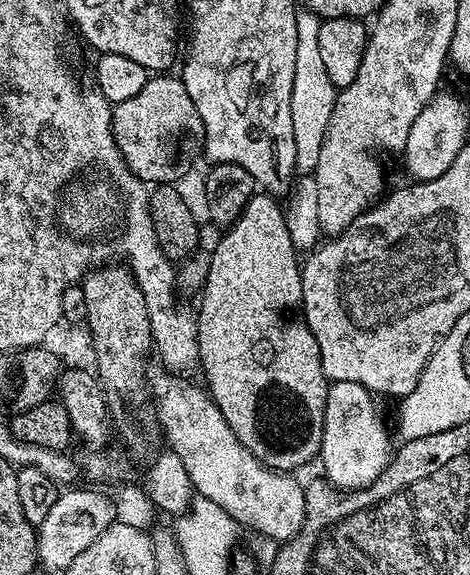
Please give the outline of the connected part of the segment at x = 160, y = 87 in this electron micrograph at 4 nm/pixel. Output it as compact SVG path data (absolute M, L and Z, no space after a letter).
M170 75L151 76L132 99L113 106L110 119L116 147L128 167L139 179L155 186L178 183L198 153L200 157L206 139L196 103L192 103L181 76L166 76Z

